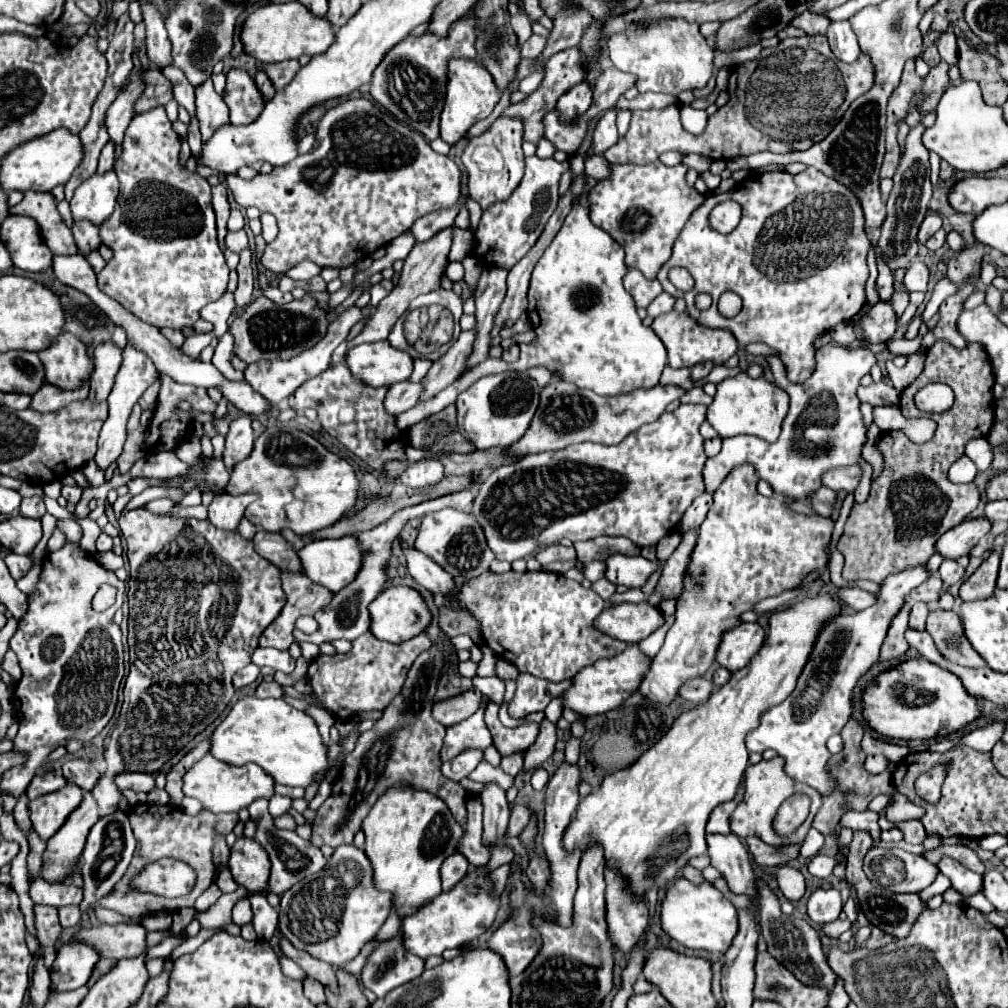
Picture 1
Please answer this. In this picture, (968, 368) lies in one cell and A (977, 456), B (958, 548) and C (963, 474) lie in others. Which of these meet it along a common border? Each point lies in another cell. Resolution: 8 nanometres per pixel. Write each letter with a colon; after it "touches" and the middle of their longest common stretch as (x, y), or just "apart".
A: touches (971, 440)
B: touches (945, 532)
C: touches (950, 480)

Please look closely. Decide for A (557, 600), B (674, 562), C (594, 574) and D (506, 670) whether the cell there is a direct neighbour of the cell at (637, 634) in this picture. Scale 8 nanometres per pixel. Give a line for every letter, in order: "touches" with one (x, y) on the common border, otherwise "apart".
A: touches (605, 631)
B: touches (651, 603)
C: apart
D: apart

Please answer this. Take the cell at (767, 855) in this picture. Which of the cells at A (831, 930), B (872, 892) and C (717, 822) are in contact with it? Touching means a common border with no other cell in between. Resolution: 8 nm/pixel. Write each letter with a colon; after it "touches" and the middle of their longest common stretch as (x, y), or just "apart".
A: apart
B: apart
C: apart

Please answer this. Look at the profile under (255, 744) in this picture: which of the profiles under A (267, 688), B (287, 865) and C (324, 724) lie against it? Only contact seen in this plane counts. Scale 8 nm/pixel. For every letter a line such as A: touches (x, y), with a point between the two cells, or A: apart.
A: touches (269, 696)
B: apart
C: touches (317, 728)

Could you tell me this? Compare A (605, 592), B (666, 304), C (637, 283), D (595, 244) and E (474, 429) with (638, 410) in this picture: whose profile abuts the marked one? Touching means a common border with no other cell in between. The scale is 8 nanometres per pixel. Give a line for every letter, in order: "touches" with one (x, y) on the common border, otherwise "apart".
A: apart
B: apart
C: apart
D: touches (602, 394)
E: touches (531, 420)

